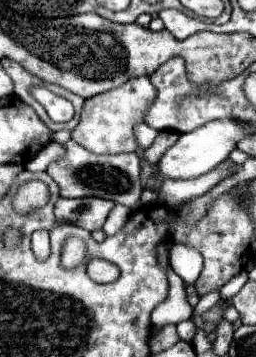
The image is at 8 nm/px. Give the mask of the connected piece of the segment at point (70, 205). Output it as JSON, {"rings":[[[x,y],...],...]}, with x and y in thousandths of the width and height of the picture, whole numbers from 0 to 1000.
{"rings":[[[320,552],[320,557],[227,557],[219,569],[219,619],[281,625],[336,647],[398,641],[422,597],[438,591],[438,563],[398,563],[391,552]]]}

